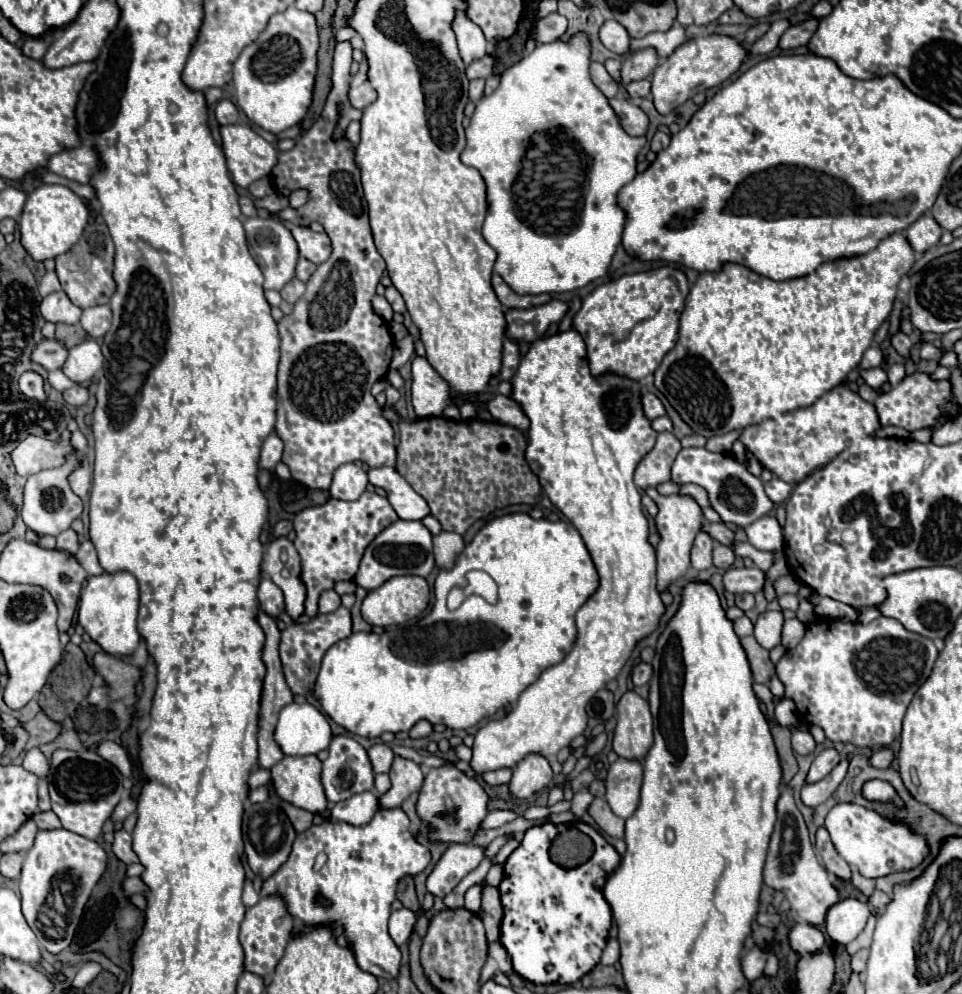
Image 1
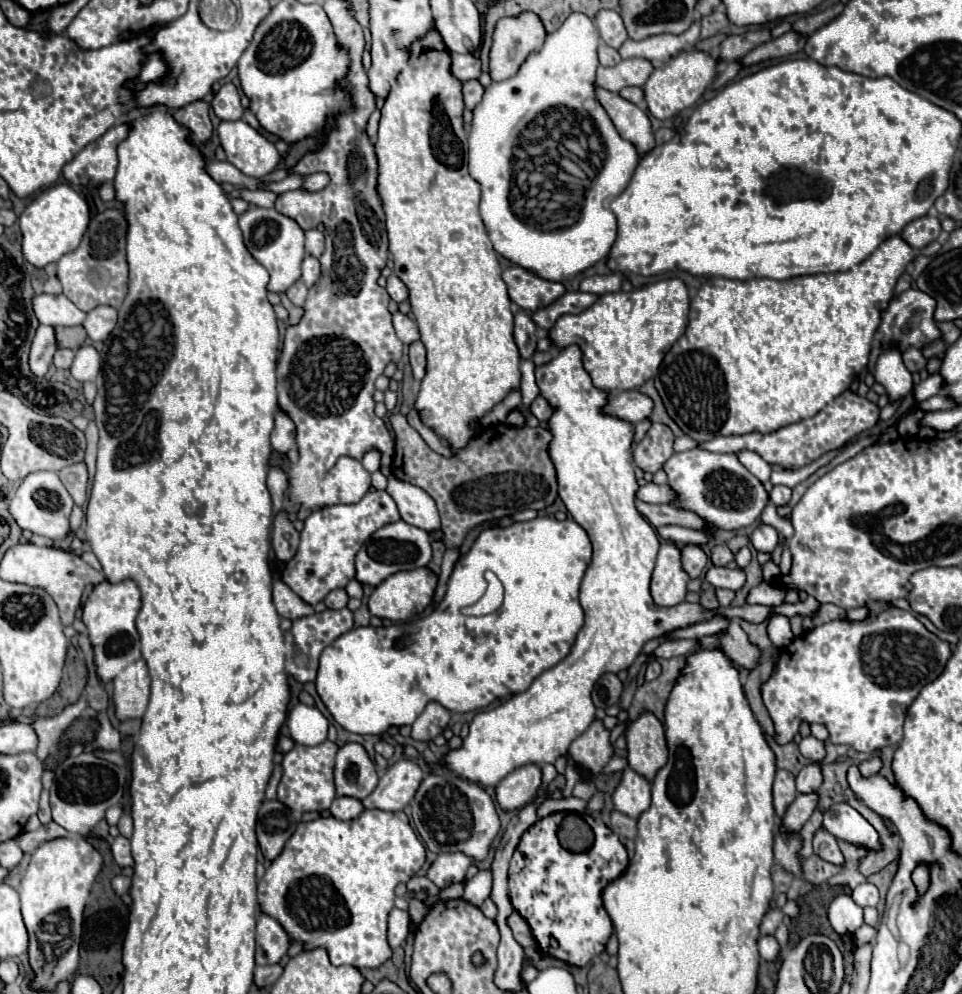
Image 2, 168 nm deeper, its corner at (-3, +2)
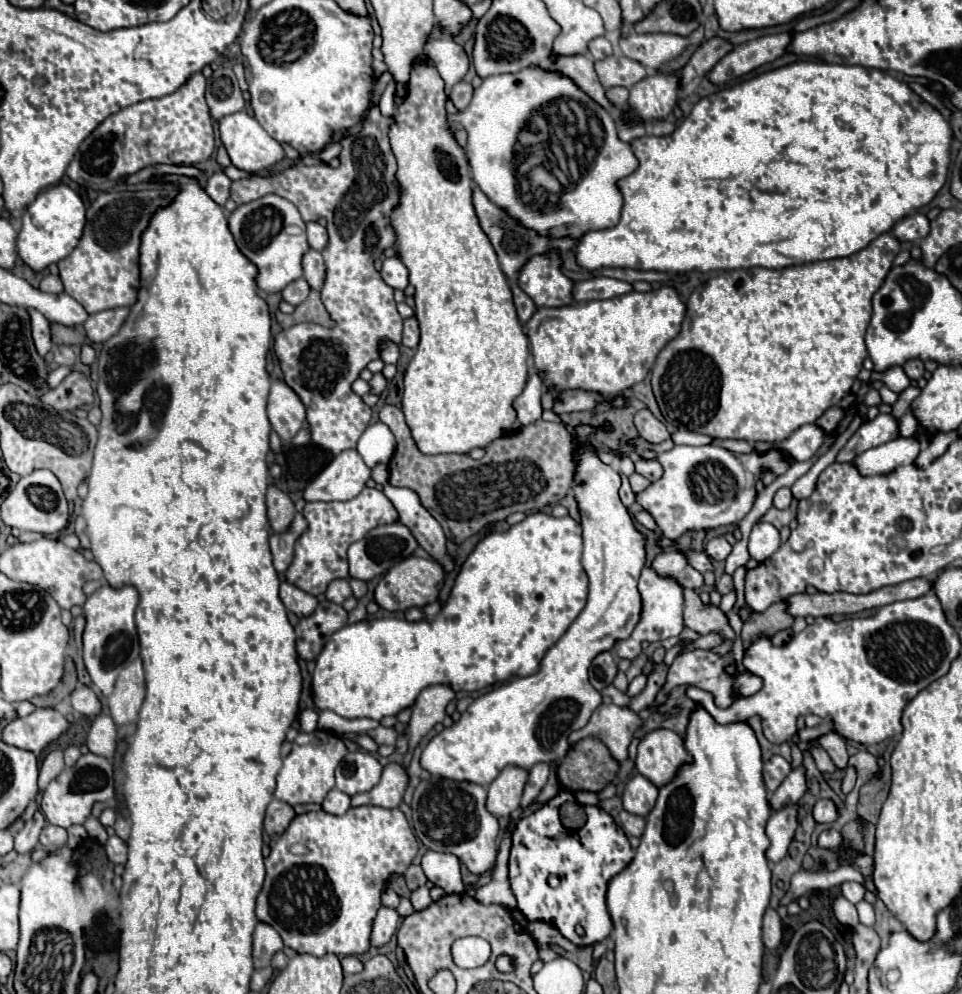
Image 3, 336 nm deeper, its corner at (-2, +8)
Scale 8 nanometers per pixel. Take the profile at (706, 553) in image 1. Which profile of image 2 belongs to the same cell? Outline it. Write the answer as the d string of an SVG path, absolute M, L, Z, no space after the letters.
M685 545L681 549L681 565L683 571L689 575L689 579L697 579L703 575L707 567L707 555L697 545Z

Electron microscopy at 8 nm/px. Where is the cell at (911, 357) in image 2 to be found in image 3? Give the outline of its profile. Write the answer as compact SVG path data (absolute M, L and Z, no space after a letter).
M910 359L904 363L904 371L910 379L920 379L924 375L924 361L922 359Z

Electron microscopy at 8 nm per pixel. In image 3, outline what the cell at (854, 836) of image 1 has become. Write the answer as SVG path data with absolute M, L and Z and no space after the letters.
M820 799L814 805L814 819L816 819L816 823L834 823L838 819L838 809L836 809L834 801Z

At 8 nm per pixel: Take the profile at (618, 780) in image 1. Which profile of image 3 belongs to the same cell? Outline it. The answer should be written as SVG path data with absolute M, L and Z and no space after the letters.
M634 775L624 787L622 805L628 813L646 817L648 811L654 807L656 797L658 797L658 787L654 783L650 783L646 777Z

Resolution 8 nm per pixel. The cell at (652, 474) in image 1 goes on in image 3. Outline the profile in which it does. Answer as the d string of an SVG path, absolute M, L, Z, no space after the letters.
M642 409L634 415L634 425L640 433L640 437L648 443L662 443L670 439L670 433L664 423L660 423L648 409Z

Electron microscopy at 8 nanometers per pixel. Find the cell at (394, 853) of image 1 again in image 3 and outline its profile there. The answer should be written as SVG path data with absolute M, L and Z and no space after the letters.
M364 805L364 807L350 807L350 811L346 815L330 815L326 811L310 811L304 815L296 815L294 821L290 823L290 827L282 833L282 837L278 839L278 843L272 847L268 859L266 859L266 879L264 879L264 887L258 895L256 901L256 917L268 925L272 925L280 937L284 939L284 945L292 947L296 953L310 953L316 957L322 957L326 953L334 953L338 957L348 957L348 955L364 955L370 951L370 935L372 935L372 925L376 919L378 909L382 907L380 903L380 895L386 887L386 881L396 875L396 873L404 873L408 869L408 865L412 863L412 859L418 853L418 841L404 817L404 813L400 809L384 809L384 807L376 807L376 805Z

